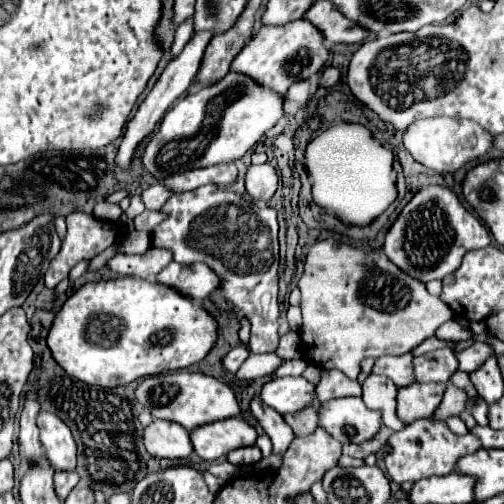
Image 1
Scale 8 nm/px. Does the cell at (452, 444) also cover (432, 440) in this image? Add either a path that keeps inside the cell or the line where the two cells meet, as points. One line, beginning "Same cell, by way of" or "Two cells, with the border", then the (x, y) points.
Same cell, by way of (442, 445)

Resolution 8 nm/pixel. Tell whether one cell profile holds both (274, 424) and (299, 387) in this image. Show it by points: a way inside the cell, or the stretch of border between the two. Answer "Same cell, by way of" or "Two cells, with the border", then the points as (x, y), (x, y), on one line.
Two cells, with the border (259, 398), (267, 406), (270, 406), (271, 408), (273, 408), (273, 410), (276, 410), (279, 414), (283, 415)

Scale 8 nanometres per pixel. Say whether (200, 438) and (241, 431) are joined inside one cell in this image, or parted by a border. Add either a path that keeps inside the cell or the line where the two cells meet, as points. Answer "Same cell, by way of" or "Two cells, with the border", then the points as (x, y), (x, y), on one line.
Same cell, by way of (215, 439)

